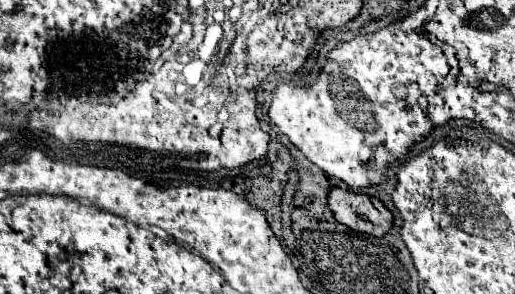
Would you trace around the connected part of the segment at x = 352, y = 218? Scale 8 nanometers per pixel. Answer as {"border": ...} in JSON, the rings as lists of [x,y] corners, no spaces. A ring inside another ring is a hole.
{"border":[[[330,187],[328,207],[334,213],[336,221],[342,225],[382,237],[390,231],[392,213],[382,205],[378,197],[368,197],[364,193],[354,193],[340,187]]]}

